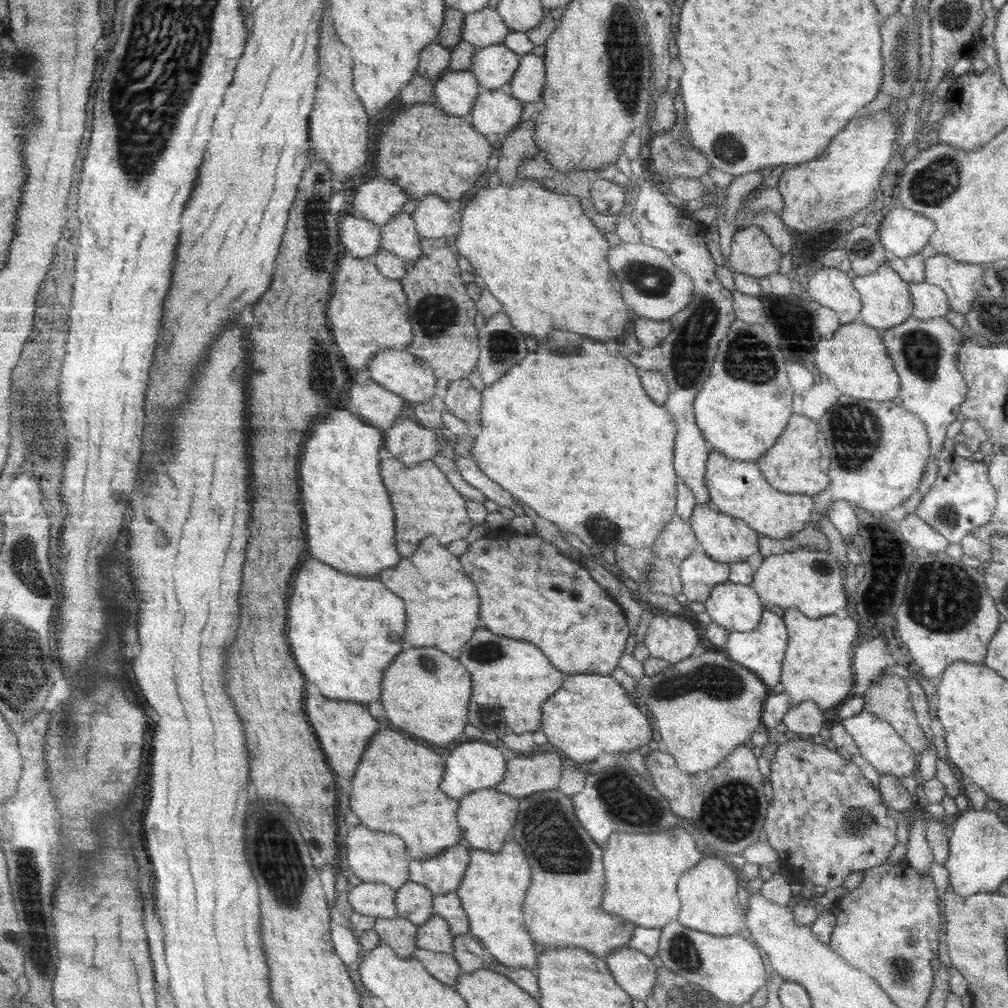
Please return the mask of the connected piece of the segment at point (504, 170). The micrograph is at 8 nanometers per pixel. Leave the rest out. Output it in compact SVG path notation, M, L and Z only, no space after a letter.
M536 119L522 122L510 134L501 150L499 163L499 176L502 183L516 184L519 168L535 156L541 156L542 150L536 143Z

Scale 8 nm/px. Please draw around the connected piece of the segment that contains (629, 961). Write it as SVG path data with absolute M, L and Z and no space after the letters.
M626 945L607 958L609 967L626 992L647 1001L659 982L659 968L648 953Z

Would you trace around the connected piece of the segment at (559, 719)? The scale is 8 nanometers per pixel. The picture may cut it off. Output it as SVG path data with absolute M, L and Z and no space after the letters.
M601 673L572 674L566 679L564 687L544 706L544 730L550 742L564 750L575 762L595 762L608 752L627 754L630 750L638 750L650 744L656 728L654 719L643 706L635 702L614 676L604 676Z

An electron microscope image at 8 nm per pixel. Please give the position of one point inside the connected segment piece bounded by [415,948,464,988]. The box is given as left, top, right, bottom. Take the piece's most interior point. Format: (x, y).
(446, 967)

